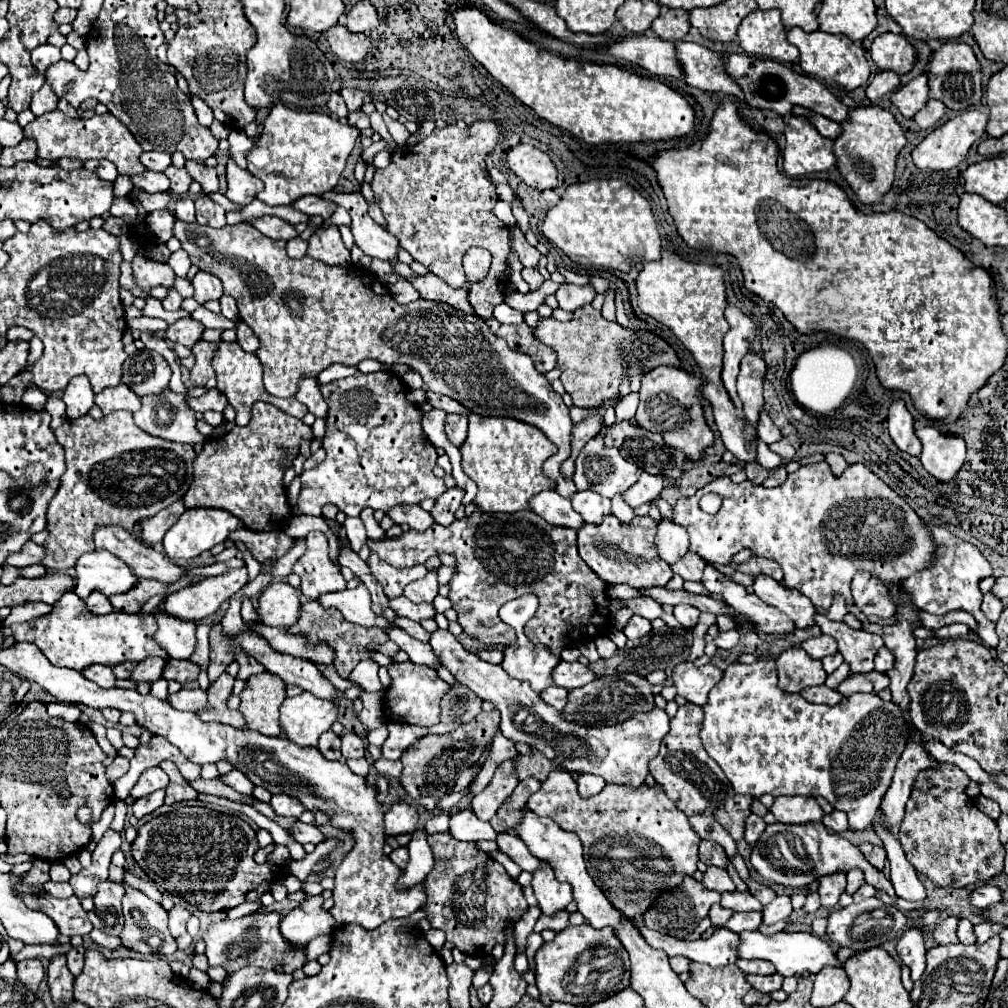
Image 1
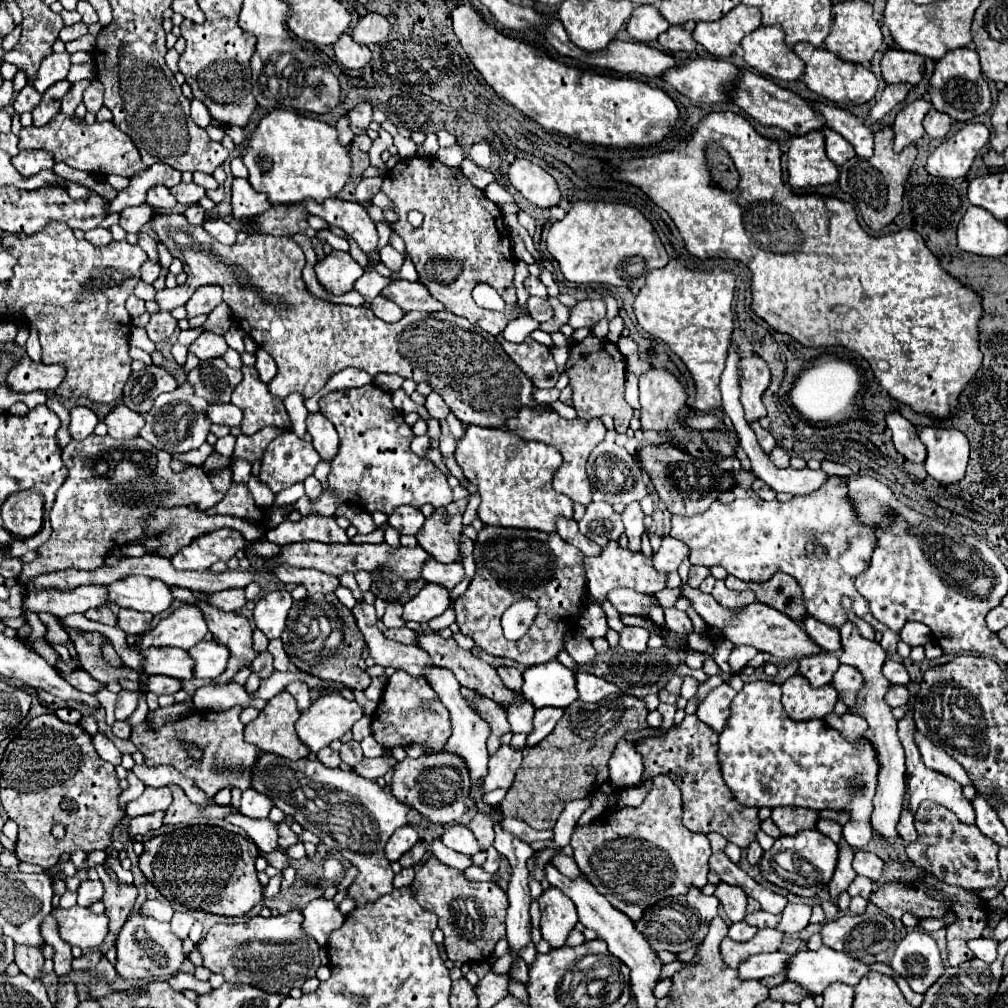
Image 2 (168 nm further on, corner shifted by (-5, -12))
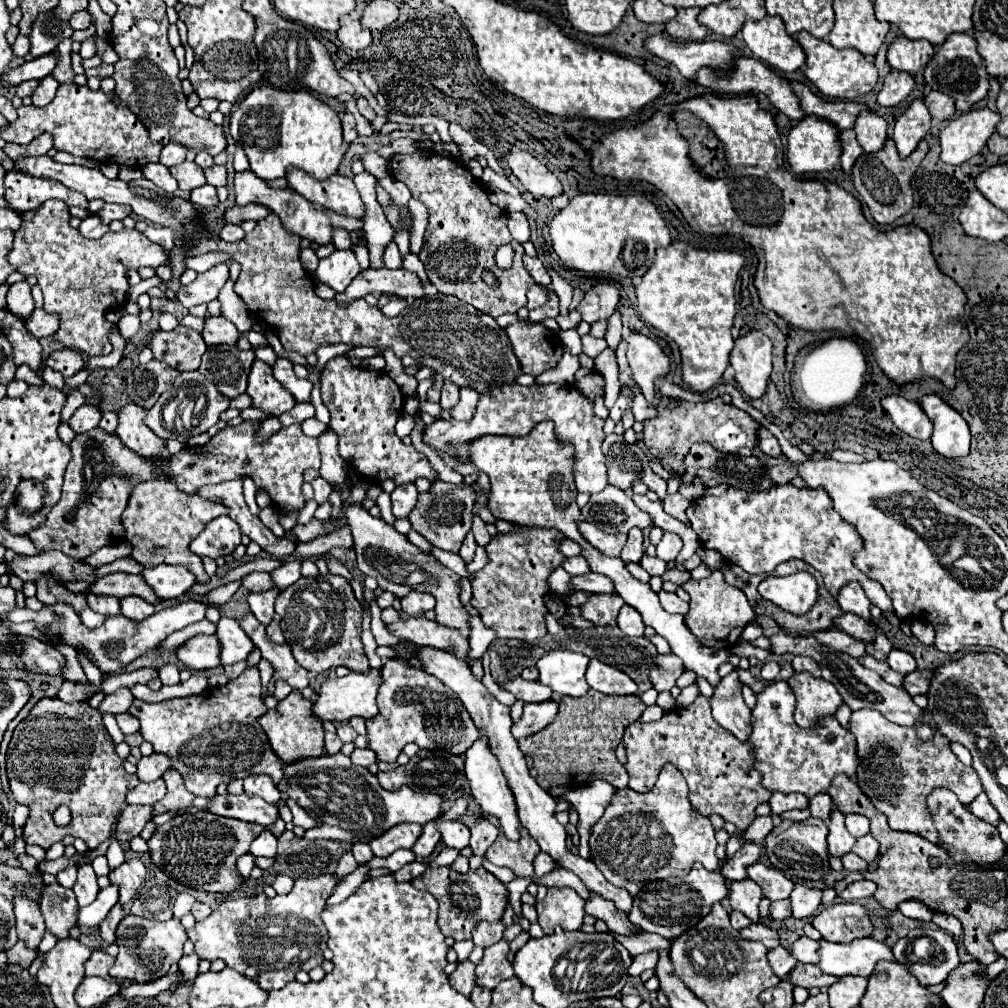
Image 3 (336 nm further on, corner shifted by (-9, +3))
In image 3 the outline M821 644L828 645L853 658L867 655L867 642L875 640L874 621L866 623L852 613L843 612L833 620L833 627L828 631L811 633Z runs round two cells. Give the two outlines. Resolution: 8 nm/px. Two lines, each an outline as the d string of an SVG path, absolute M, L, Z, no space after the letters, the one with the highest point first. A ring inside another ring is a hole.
M843 612L833 620L833 627L836 630L845 632L847 636L852 636L862 642L867 643L875 640L874 621L866 623L862 618L852 613Z
M830 627L828 631L816 631L811 633L821 644L828 645L829 648L835 648L840 652L846 653L853 658L867 655L867 643L862 642L852 636L847 636L845 632Z

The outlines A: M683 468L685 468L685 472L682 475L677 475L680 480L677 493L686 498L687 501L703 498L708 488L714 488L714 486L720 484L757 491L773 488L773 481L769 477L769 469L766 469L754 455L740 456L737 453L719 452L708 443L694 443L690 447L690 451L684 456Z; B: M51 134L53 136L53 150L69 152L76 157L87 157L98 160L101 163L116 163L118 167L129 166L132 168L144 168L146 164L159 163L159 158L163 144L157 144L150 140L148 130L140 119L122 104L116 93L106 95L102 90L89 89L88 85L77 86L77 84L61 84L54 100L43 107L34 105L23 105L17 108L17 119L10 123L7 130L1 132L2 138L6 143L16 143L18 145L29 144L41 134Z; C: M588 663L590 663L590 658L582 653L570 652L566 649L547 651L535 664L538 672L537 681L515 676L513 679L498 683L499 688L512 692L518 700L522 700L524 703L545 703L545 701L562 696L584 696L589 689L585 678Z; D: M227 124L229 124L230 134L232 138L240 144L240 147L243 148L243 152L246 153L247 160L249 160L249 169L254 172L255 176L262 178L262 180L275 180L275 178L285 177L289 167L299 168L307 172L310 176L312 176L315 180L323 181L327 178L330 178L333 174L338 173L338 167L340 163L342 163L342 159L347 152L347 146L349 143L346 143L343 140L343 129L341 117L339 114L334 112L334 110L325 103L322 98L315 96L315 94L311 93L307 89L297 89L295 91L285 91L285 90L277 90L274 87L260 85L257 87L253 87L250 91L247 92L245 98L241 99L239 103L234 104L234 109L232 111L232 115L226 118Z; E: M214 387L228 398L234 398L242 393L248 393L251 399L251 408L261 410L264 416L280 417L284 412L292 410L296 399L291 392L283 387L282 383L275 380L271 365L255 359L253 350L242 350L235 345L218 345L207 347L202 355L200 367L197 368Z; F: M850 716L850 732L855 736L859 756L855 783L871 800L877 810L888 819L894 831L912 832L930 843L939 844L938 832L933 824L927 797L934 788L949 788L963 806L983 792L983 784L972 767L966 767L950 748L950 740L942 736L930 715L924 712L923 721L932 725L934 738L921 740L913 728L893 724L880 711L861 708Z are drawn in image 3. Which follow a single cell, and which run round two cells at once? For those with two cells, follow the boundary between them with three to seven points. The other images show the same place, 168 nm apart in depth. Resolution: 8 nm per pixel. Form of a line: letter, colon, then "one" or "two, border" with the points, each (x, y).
A: one
B: one
C: two, border (536, 681), (545, 684), (558, 697)
D: one
E: two, border (254, 358), (247, 375), (245, 392)
F: one

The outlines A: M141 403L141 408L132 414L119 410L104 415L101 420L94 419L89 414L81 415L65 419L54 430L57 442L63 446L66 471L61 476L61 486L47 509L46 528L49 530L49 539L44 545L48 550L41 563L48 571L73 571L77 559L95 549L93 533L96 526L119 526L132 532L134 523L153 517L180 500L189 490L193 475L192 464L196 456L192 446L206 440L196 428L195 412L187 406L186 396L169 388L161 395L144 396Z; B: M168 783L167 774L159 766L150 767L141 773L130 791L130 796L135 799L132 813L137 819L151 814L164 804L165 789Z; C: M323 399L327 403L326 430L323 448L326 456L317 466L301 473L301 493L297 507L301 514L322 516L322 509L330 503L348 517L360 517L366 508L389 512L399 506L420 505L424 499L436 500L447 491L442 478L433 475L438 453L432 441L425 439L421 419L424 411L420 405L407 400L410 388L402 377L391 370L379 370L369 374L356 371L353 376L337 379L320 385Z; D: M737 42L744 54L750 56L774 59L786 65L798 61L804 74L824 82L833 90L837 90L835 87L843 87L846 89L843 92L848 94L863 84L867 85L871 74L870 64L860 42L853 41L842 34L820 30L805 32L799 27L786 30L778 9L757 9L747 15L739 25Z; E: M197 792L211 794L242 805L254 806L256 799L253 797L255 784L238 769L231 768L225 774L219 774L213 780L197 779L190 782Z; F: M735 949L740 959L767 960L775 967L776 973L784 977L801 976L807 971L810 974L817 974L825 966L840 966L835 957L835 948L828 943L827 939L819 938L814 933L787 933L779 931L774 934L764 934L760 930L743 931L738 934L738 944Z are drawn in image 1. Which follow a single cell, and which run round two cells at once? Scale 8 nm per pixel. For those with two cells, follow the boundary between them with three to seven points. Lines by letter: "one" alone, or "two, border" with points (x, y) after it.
A: two, border (132, 414), (133, 421), (146, 432), (167, 440), (188, 443), (191, 446)
B: two, border (164, 789), (158, 788), (135, 800)
C: one
D: two, border (788, 30), (786, 38), (799, 52), (797, 60)
E: two, border (218, 777), (226, 785), (238, 792), (252, 794)
F: one

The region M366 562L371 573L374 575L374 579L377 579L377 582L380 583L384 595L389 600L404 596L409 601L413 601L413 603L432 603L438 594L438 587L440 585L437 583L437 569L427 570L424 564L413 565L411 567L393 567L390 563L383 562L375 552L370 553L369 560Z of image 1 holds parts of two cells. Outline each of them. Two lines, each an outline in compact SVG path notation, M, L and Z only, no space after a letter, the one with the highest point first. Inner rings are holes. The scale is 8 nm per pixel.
M371 552L369 560L366 561L374 579L383 588L384 595L391 599L403 596L405 587L412 581L422 579L428 573L424 564L413 565L411 567L393 567L390 563L383 562L377 553Z
M437 569L428 570L422 579L412 581L405 587L403 596L413 603L432 603L438 594L438 587L440 587L437 577Z

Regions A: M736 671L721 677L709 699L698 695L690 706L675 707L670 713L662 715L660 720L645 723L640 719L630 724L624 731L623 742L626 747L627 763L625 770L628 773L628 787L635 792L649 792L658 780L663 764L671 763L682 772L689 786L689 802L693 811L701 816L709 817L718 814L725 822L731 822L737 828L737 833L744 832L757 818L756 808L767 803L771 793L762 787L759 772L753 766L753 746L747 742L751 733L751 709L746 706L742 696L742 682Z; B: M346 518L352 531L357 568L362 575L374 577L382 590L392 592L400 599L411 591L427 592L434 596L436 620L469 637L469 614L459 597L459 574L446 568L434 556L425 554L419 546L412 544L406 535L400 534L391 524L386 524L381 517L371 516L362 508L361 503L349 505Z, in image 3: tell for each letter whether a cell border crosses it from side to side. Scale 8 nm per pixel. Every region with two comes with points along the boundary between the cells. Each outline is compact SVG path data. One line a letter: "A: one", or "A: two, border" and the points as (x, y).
A: two, border (709, 699), (711, 715), (733, 735), (746, 742)
B: one

